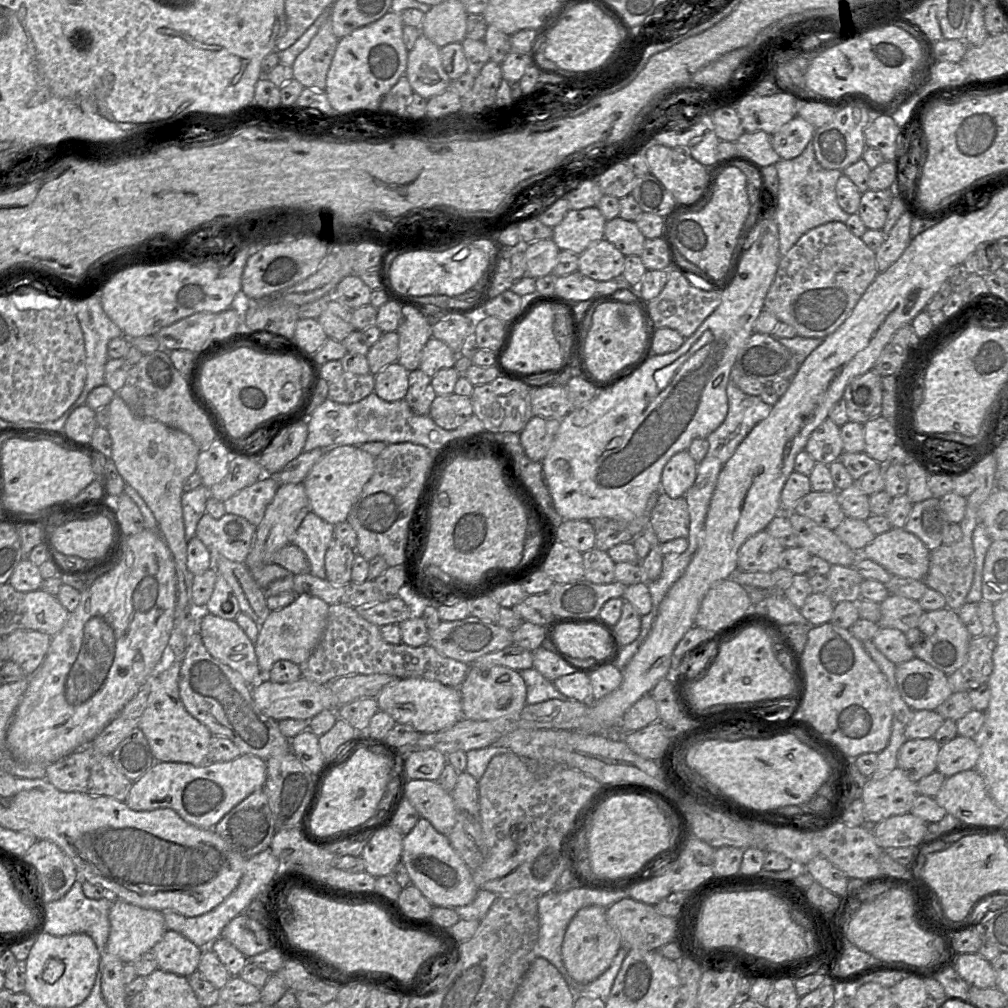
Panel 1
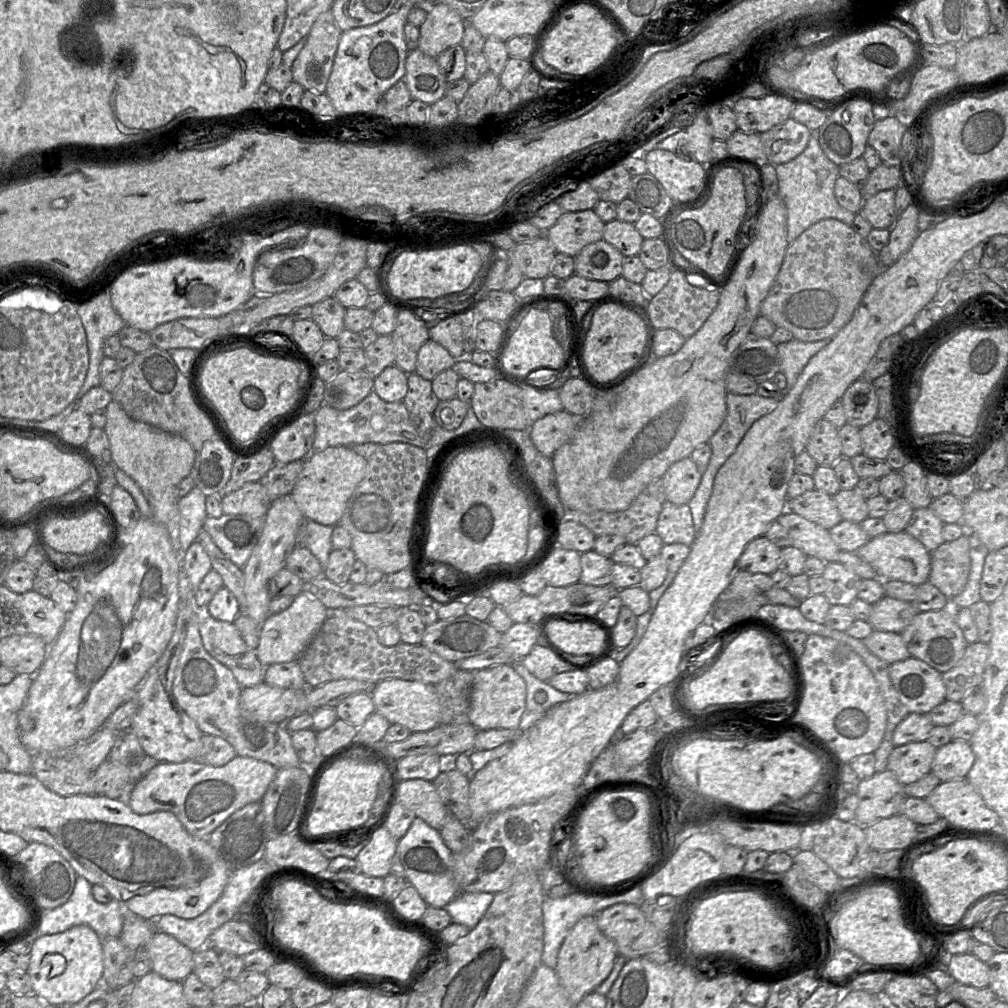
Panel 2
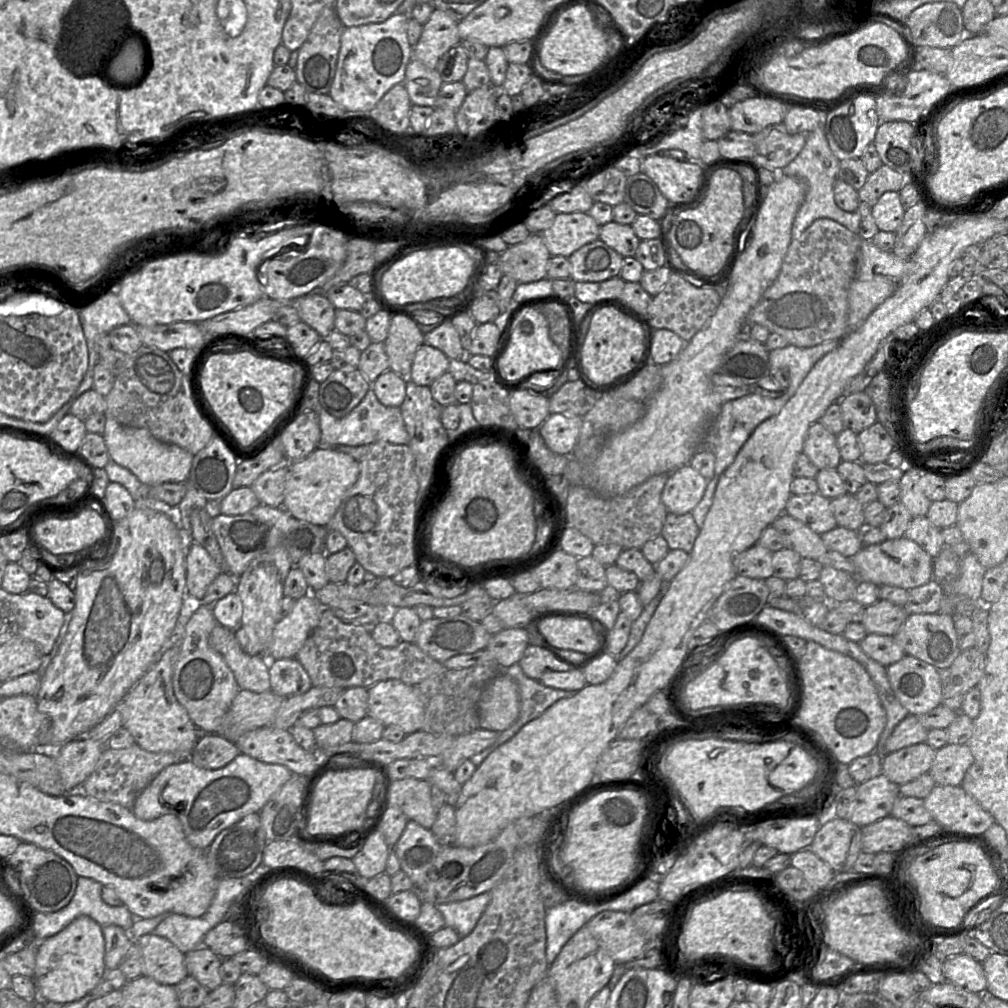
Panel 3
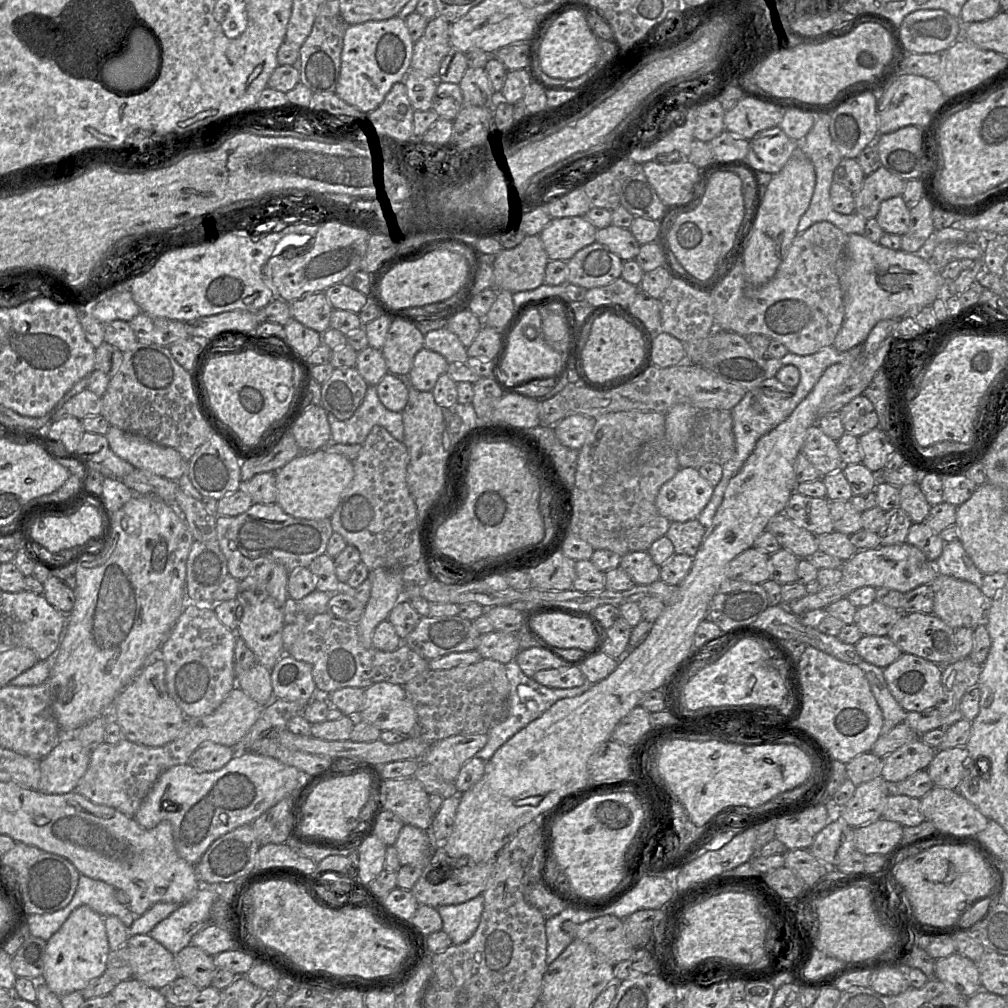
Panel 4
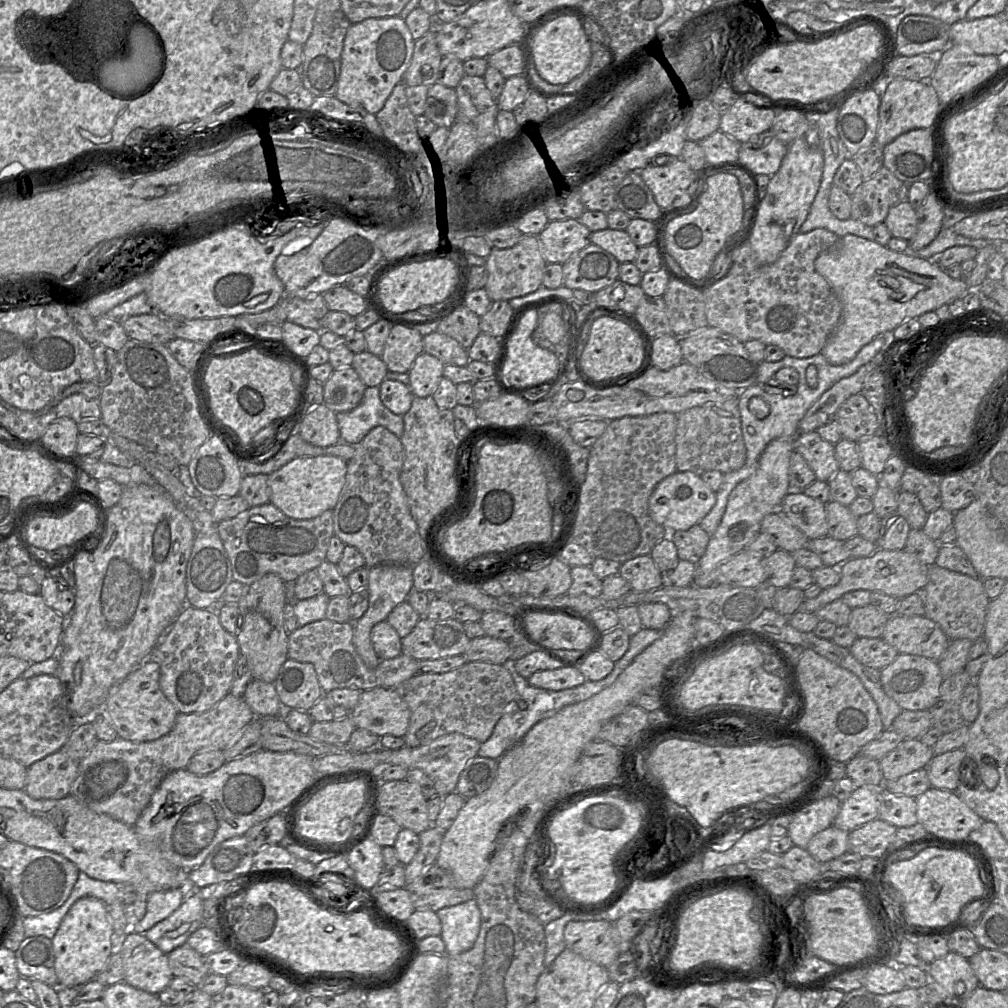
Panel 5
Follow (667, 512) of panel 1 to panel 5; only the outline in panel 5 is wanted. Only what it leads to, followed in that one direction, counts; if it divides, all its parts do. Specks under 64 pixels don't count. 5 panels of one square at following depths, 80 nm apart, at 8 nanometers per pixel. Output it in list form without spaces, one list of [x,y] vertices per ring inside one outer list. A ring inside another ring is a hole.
[[[697,524],[685,531],[670,532],[670,538],[677,548],[677,554],[680,560],[698,564],[705,554],[710,535],[700,524]]]

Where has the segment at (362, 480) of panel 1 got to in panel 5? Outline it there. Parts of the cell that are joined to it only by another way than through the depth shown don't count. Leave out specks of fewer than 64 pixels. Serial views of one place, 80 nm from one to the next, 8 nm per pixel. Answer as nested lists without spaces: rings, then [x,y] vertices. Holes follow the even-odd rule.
[[[330,455],[297,457],[268,475],[270,503],[288,517],[313,519],[333,510],[345,484],[347,461]]]

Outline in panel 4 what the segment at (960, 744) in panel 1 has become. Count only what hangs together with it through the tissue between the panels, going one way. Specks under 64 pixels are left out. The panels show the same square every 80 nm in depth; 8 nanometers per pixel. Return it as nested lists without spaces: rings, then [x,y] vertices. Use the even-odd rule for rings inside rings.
[[[954,747],[954,748],[948,748],[948,749],[937,749],[935,756],[933,760],[930,762],[927,772],[931,778],[931,780],[934,783],[934,786],[939,786],[942,788],[957,790],[959,784],[961,783],[961,780],[964,776],[964,768],[966,763],[969,761],[970,765],[970,758],[969,758],[969,752],[966,749],[966,747]]]

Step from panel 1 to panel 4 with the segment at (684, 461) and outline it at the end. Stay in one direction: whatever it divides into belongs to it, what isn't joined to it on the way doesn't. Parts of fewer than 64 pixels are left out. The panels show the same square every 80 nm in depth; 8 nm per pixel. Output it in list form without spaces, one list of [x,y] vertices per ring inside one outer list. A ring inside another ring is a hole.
[[[679,468],[656,497],[659,513],[670,522],[697,519],[709,503],[714,487],[695,468]]]

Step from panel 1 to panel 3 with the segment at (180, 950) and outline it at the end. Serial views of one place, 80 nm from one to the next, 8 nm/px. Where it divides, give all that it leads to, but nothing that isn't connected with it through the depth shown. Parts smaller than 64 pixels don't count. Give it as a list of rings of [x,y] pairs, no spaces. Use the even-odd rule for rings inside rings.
[[[150,933],[133,942],[142,952],[144,976],[165,985],[176,985],[188,976],[185,954],[168,939]]]

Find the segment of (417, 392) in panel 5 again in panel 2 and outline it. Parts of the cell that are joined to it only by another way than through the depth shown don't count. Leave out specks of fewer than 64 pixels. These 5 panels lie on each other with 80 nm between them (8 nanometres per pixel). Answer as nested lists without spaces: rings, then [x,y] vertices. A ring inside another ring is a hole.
[[[427,340],[420,348],[415,373],[425,380],[432,381],[439,373],[451,369],[456,359],[440,344]]]

